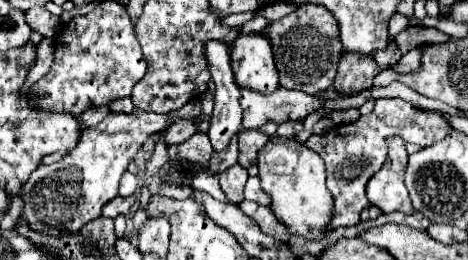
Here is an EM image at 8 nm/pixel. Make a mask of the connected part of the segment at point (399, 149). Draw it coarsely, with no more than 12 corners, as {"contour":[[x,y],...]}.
{"contour":[[400,136],[388,138],[388,158],[368,180],[366,196],[384,214],[412,214],[404,186],[408,162]]}

